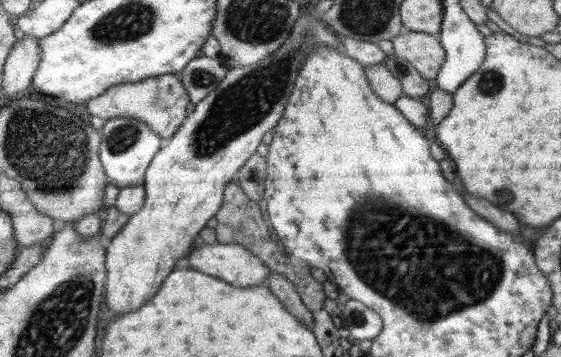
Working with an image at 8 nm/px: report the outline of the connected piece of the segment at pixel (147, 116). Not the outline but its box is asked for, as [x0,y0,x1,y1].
[86,74,190,140]

